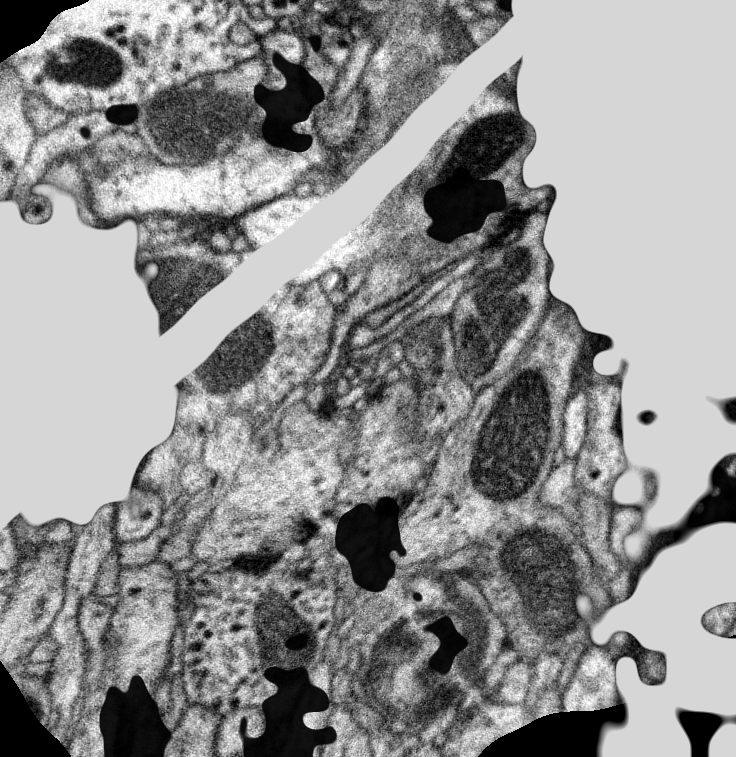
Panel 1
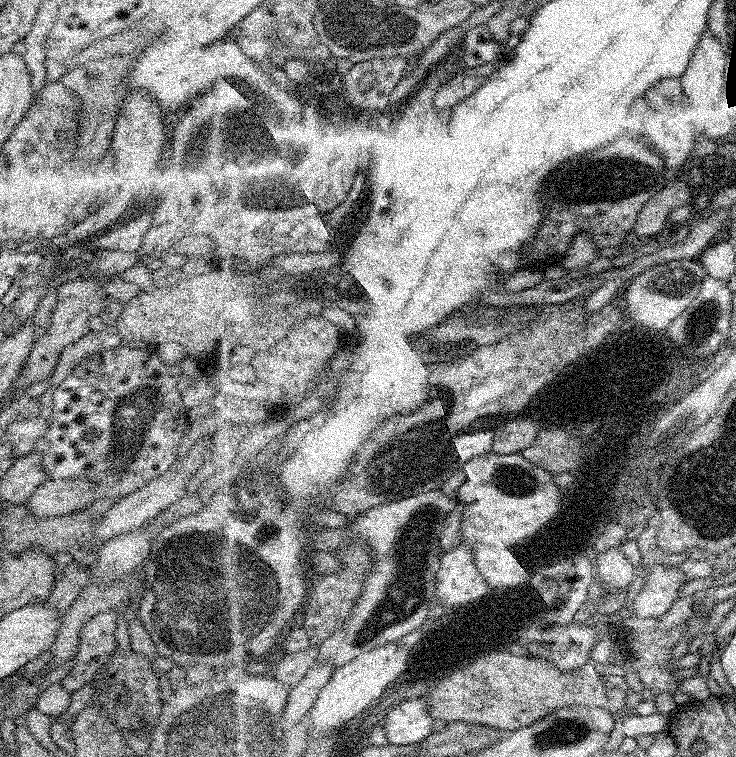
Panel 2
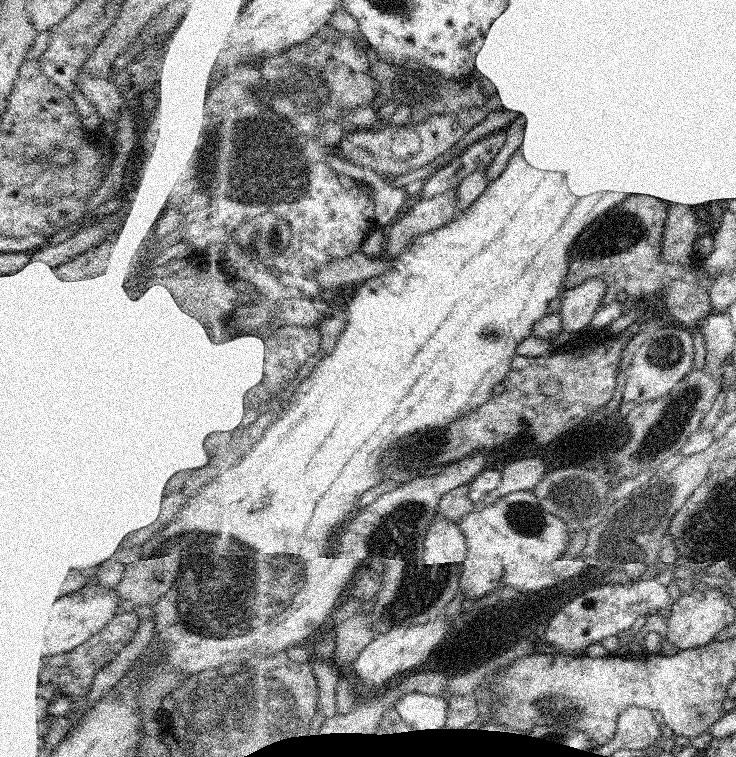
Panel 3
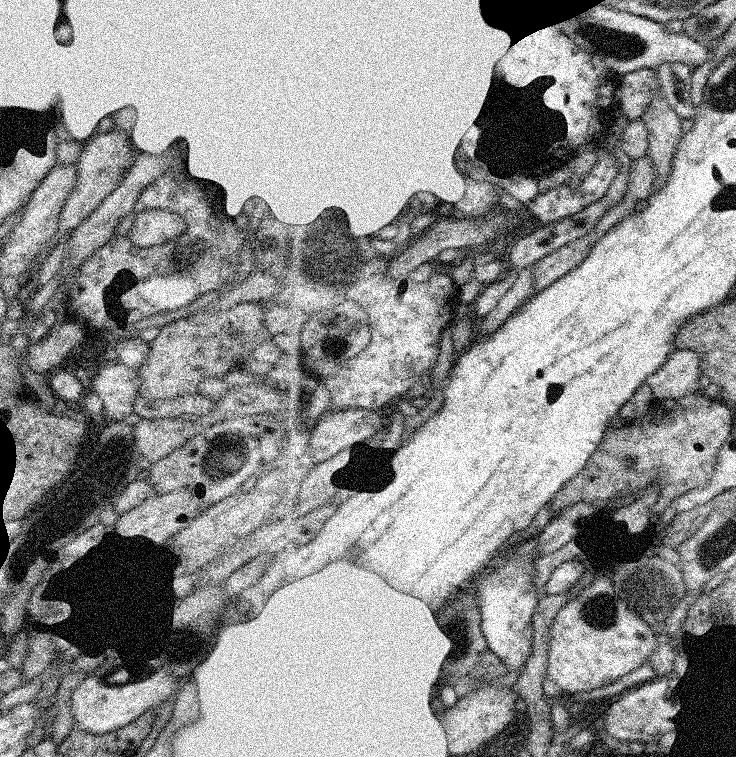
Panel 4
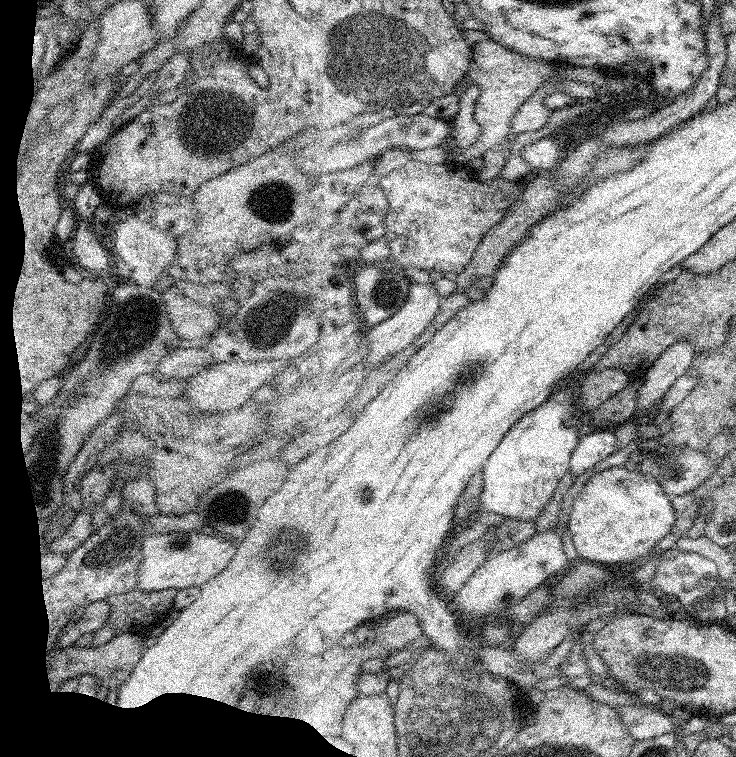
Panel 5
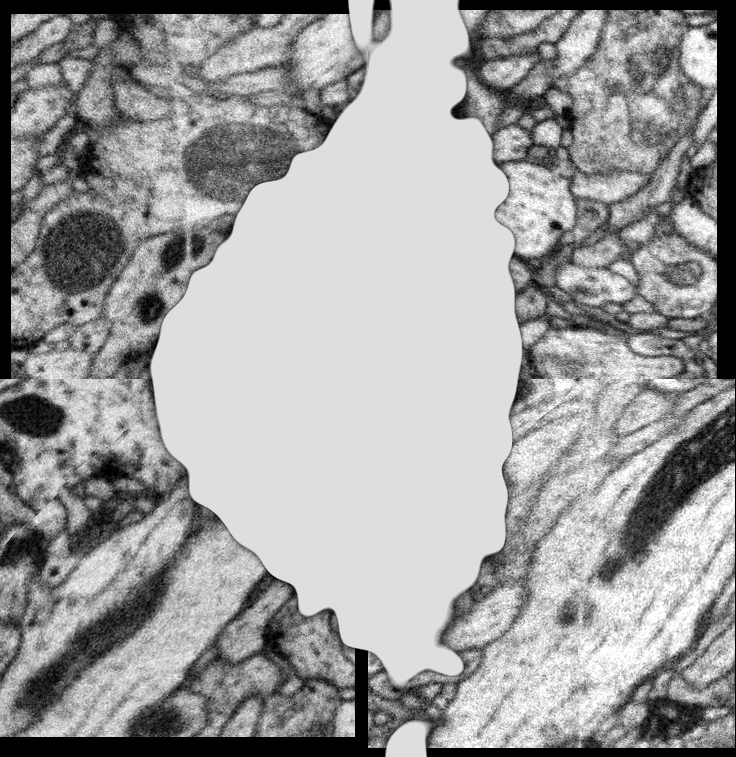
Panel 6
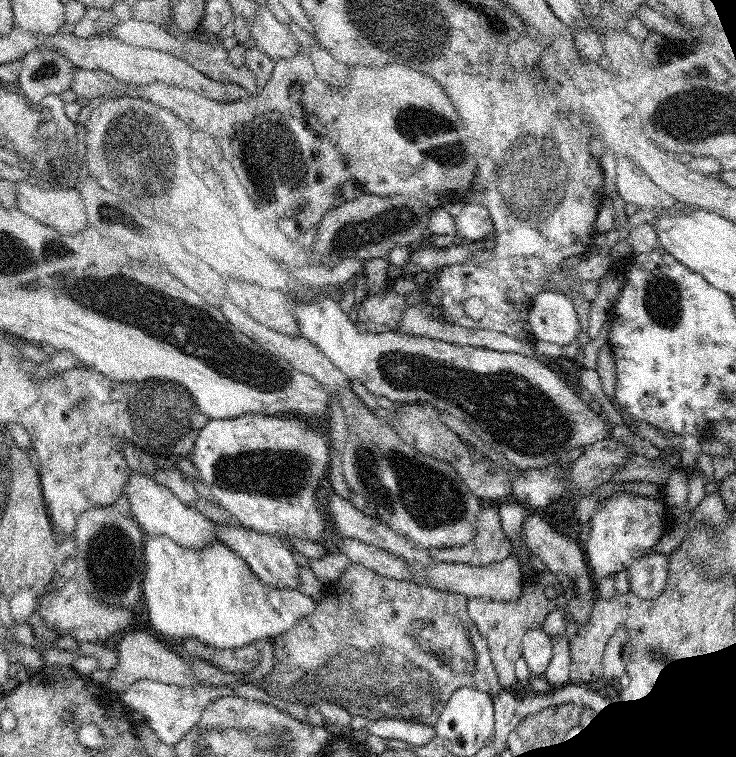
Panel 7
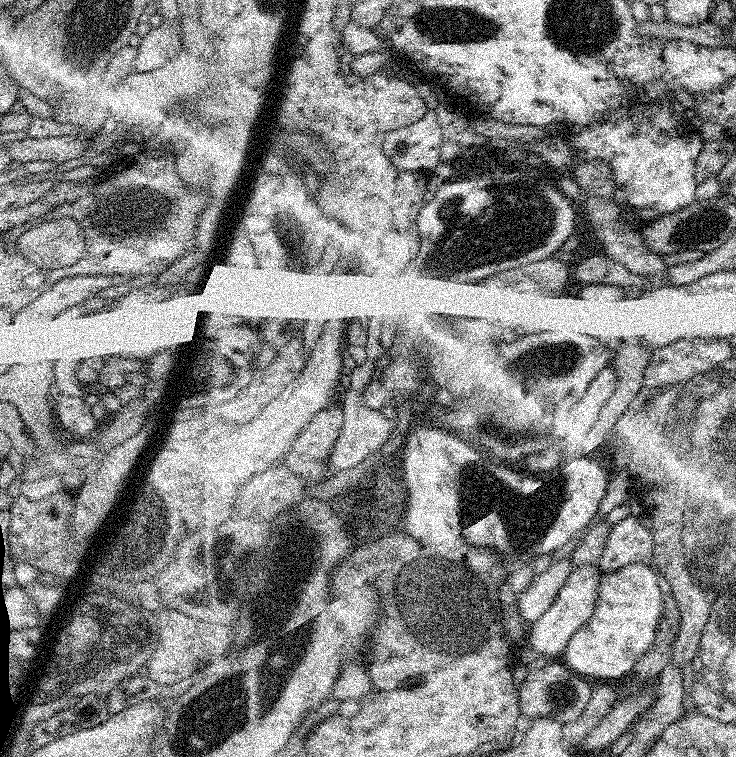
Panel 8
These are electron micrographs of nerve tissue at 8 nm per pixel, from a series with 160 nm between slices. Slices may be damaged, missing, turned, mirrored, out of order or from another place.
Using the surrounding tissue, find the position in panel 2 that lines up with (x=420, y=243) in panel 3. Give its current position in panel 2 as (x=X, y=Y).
(x=412, y=170)

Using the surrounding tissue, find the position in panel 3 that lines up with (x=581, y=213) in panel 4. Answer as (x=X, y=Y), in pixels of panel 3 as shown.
(x=496, y=140)

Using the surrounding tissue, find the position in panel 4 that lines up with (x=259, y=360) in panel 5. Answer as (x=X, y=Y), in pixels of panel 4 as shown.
(x=225, y=474)

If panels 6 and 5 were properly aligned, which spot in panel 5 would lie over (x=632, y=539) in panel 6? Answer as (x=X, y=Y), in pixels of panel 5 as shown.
(x=357, y=507)

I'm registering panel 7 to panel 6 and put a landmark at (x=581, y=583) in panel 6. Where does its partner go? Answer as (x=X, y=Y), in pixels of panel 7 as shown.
(x=83, y=257)

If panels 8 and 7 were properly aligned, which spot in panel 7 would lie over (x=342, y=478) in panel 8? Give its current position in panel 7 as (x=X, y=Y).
(x=255, y=355)

